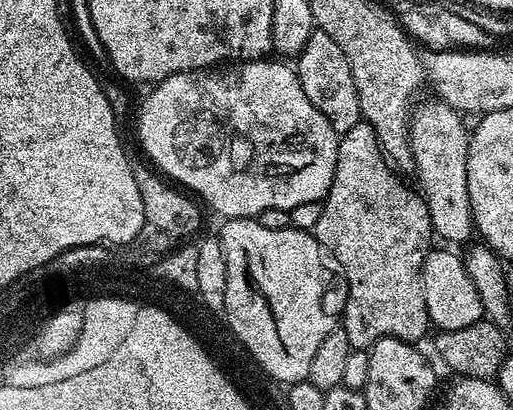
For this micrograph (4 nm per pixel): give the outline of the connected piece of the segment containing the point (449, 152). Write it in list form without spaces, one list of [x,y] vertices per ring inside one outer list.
[[[434,101],[427,103],[423,108],[412,114],[409,124],[411,137],[411,157],[414,174],[419,174],[418,190],[423,196],[431,214],[431,230],[436,236],[448,239],[451,243],[466,244],[467,238],[475,231],[475,222],[471,216],[469,205],[469,187],[467,185],[467,154],[469,153],[469,127],[463,124],[464,116],[455,111],[448,103]]]

